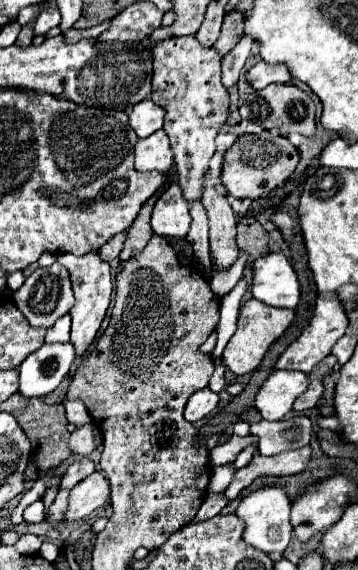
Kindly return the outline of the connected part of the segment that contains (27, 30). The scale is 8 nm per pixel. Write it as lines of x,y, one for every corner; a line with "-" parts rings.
35,19
29,21
29,23
21,29
19,39
17,39
17,45
19,45
19,47
27,47
27,45
31,45
31,39
33,39
33,25
35,25

